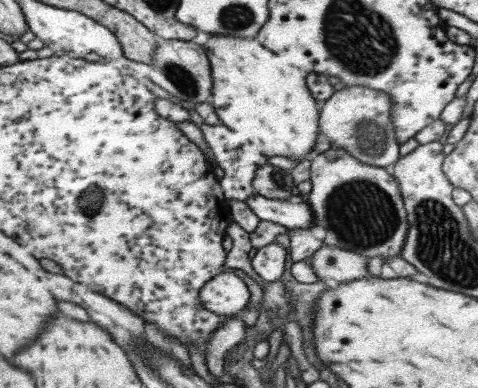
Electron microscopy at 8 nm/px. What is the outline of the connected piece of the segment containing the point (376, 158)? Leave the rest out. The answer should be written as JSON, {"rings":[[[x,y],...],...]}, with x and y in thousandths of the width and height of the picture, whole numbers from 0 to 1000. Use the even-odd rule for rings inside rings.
{"rings":[[[724,219],[718,229],[699,235],[676,260],[674,276],[663,281],[667,343],[680,345],[690,371],[722,387],[730,402],[743,405],[743,412],[801,433],[835,407],[835,371],[826,361],[826,335],[814,309],[814,281],[818,258],[805,237]]]}

